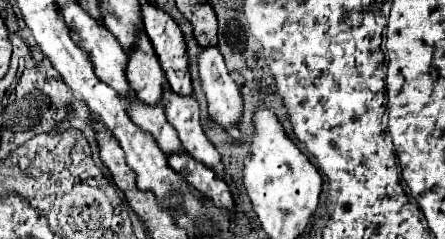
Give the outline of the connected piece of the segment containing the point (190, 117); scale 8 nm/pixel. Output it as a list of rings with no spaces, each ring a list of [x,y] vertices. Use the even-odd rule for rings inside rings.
[[[164,91],[162,105],[164,105],[166,119],[176,129],[186,153],[190,153],[192,157],[198,157],[198,161],[206,161],[210,169],[214,169],[218,175],[224,175],[220,153],[212,147],[212,143],[206,139],[202,131],[196,99],[190,95],[184,97],[172,91]]]

